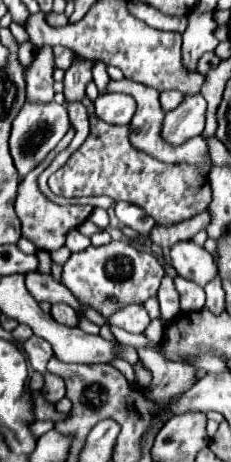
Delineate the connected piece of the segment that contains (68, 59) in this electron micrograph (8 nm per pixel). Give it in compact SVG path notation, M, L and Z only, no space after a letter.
M64 46L53 47L54 63L56 68L67 70L72 64L72 58L76 54L73 50Z

